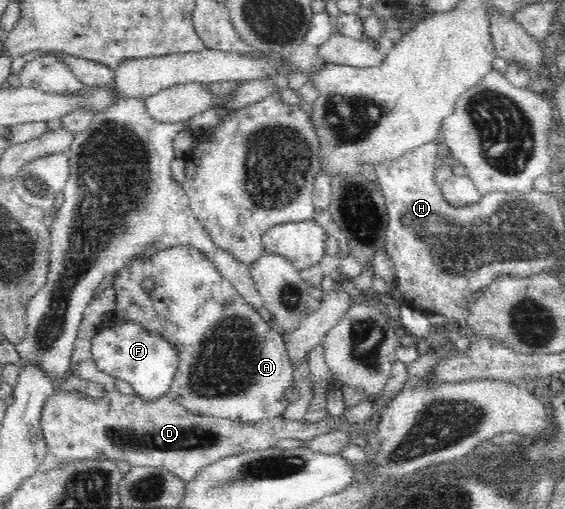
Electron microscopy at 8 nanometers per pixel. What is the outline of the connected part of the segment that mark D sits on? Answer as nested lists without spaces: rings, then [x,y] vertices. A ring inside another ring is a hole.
[[[55,388],[54,394],[44,402],[41,429],[47,442],[47,450],[50,450],[56,458],[64,462],[78,459],[108,459],[114,462],[124,460],[131,467],[165,468],[176,477],[188,482],[194,480],[201,468],[208,466],[208,464],[214,464],[225,456],[244,451],[268,450],[284,438],[305,441],[332,431],[349,430],[354,424],[366,422],[372,414],[372,401],[360,401],[349,411],[344,411],[342,415],[328,414],[316,423],[285,419],[283,416],[267,418],[254,423],[244,423],[230,418],[202,416],[188,412],[183,406],[176,404],[169,393],[164,394],[162,398],[152,400],[152,402],[146,402],[135,394],[126,395],[116,389],[107,392],[102,398],[86,398],[81,396],[79,392],[64,392]]]

